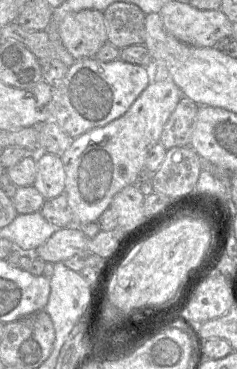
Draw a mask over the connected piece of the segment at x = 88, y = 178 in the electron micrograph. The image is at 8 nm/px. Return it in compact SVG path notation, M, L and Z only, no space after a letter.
M171 79L151 81L121 117L72 140L61 160L66 174L64 193L74 214L74 225L96 222L119 191L135 184L149 150L159 142L164 125L182 97Z

